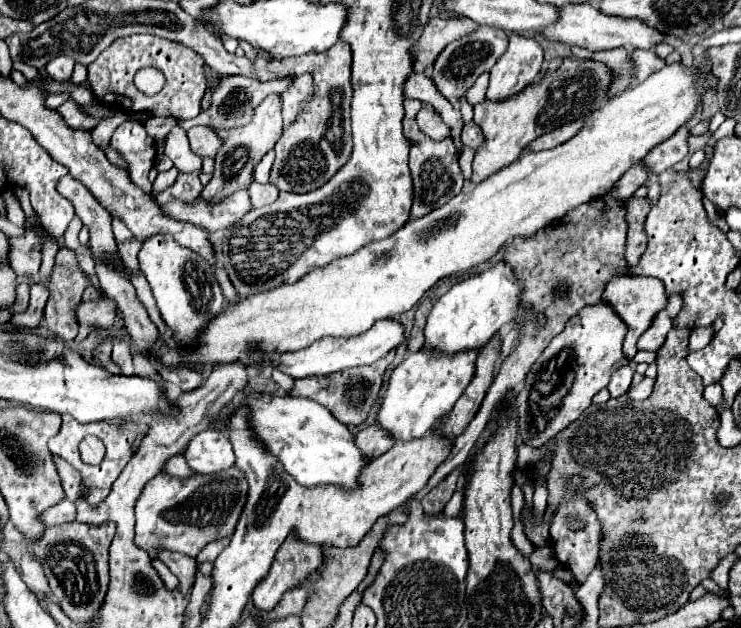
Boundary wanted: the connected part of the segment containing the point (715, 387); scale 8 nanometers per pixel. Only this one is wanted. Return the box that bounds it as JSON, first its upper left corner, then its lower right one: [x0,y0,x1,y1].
[704,383,722,408]

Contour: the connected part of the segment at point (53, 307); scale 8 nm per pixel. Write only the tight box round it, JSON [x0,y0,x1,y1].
[44,248,90,342]

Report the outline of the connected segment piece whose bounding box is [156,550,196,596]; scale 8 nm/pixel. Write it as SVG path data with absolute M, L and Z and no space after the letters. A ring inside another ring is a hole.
M160 550L156 554L156 558L160 558L170 568L170 572L178 576L178 580L180 580L178 588L180 588L180 592L184 596L188 596L188 592L190 592L190 588L194 584L194 574L196 574L194 558L178 554L178 552L170 552L170 550Z

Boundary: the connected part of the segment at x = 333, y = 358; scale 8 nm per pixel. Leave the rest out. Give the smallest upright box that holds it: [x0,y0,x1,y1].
[278,320,404,378]

